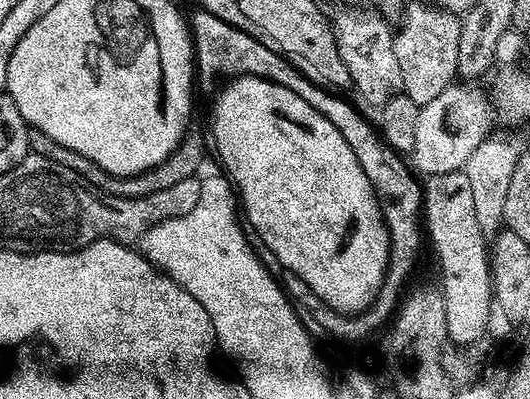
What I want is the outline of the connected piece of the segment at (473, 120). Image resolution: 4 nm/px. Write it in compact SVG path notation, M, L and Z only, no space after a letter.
M458 82L452 87L443 89L443 93L435 97L435 101L427 101L427 105L421 108L419 125L415 128L411 163L422 176L462 170L471 153L491 135L489 126L495 123L493 104L486 88L484 91L477 86L481 85Z

